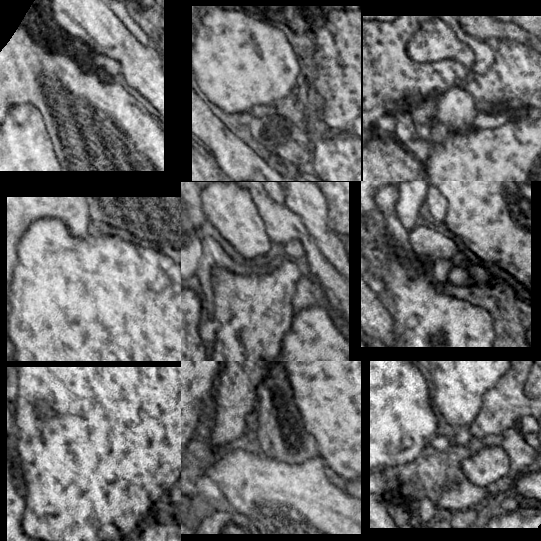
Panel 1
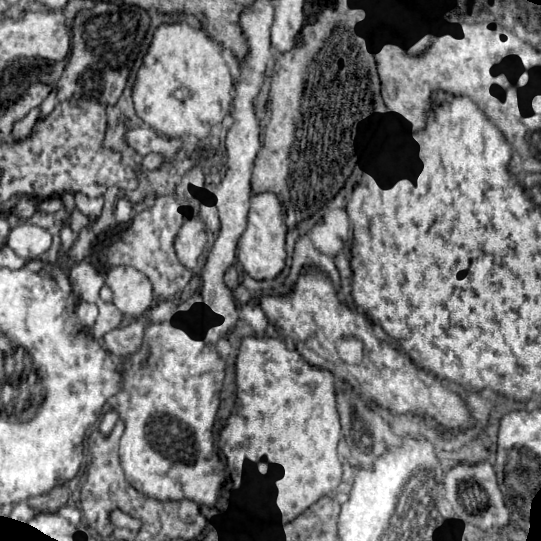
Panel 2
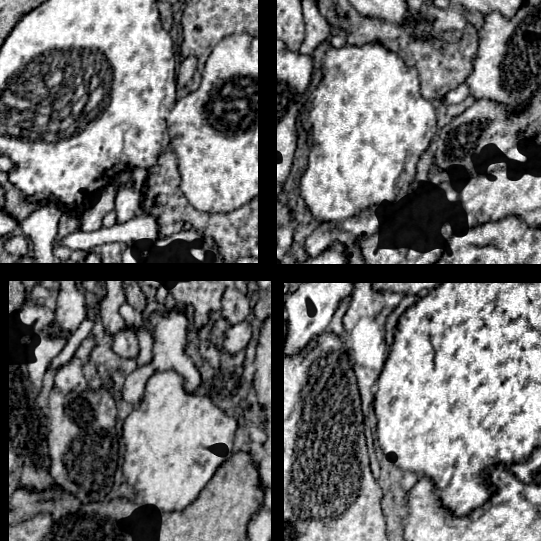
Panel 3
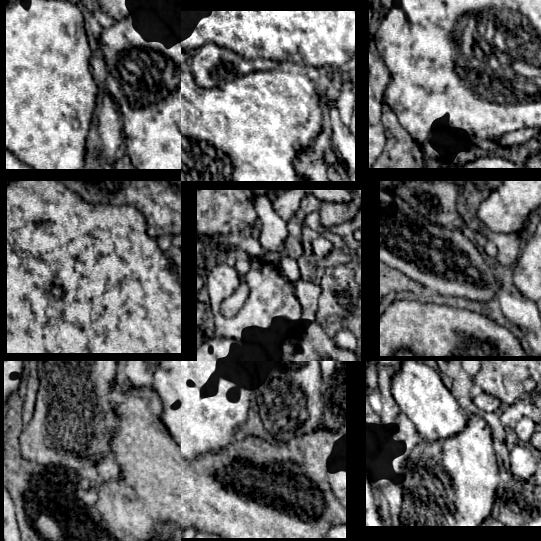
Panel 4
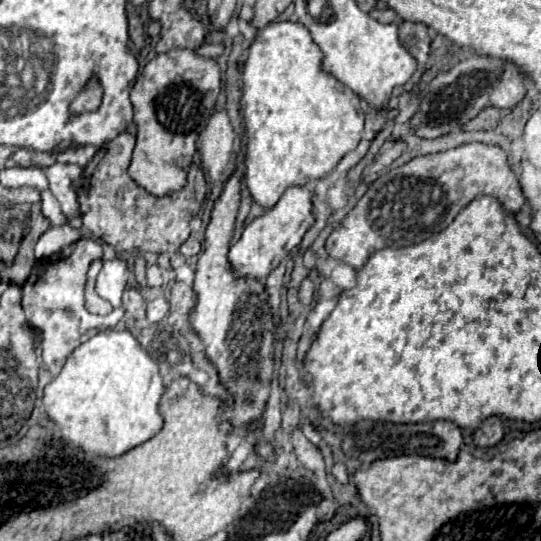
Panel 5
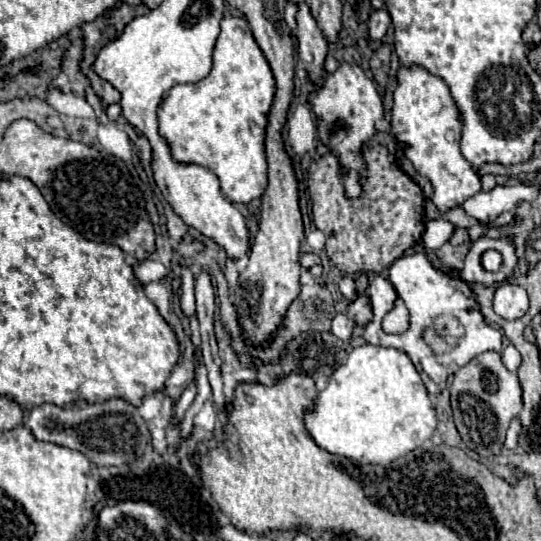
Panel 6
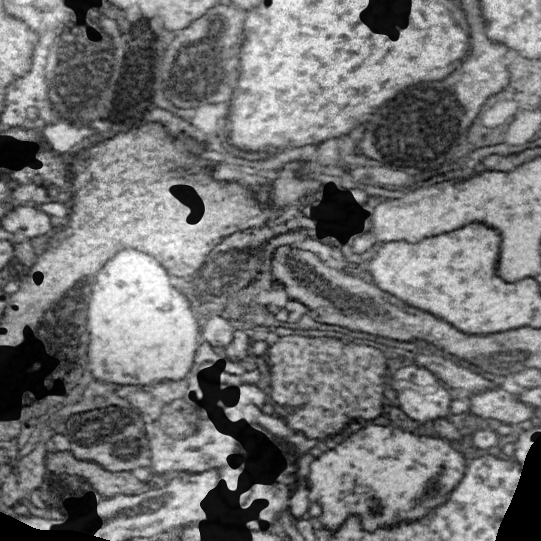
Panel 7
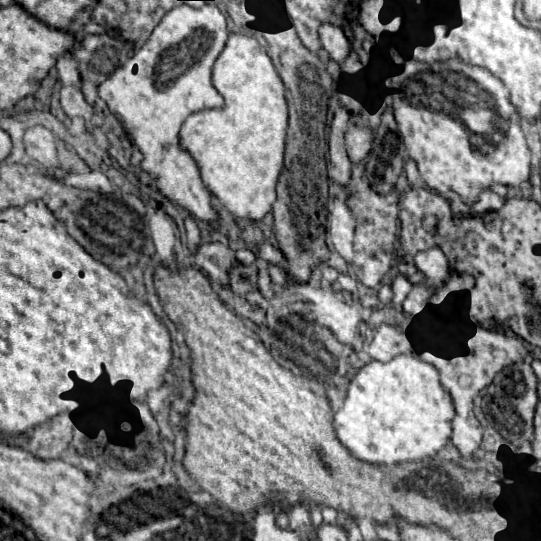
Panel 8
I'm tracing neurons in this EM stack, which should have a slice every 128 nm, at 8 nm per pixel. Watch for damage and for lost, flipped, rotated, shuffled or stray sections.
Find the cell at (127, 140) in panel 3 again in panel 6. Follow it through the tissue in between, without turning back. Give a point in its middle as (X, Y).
(462, 18)

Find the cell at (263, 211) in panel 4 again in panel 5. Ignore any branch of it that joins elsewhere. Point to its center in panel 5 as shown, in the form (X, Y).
(54, 240)

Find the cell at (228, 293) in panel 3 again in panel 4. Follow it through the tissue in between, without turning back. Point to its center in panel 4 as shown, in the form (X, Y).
(525, 428)

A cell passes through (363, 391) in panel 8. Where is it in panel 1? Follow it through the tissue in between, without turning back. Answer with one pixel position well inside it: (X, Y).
(237, 60)

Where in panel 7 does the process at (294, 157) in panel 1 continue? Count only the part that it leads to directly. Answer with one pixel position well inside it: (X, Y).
(235, 350)

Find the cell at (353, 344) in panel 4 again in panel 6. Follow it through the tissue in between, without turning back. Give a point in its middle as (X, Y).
(512, 360)

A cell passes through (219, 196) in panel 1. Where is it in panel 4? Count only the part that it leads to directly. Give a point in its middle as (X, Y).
(418, 389)

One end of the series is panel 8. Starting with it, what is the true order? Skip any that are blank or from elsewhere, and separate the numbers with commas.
8, 7, 6, 5, 4, 3, 2, 1

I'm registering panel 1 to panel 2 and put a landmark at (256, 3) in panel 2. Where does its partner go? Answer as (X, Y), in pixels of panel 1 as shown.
(108, 35)

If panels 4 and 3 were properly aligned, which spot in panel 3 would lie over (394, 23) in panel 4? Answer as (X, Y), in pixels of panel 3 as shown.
(167, 58)

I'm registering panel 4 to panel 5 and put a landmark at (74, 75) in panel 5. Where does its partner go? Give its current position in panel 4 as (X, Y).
(437, 52)

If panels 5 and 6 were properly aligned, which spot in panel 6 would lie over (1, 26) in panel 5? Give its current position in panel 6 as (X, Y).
(522, 58)

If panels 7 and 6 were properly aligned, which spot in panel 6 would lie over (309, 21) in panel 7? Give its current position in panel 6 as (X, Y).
(23, 330)

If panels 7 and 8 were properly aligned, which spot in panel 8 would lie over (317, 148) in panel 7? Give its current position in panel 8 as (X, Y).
(169, 317)

